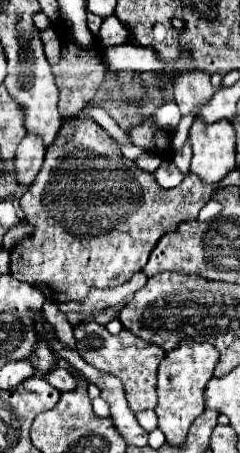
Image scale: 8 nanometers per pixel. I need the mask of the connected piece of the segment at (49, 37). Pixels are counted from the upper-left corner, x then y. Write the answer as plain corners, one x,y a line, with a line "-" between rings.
52,26
42,30
42,38
44,38
44,56
46,56
46,60
50,64
58,64
60,52
62,52
62,42
60,42
56,30

